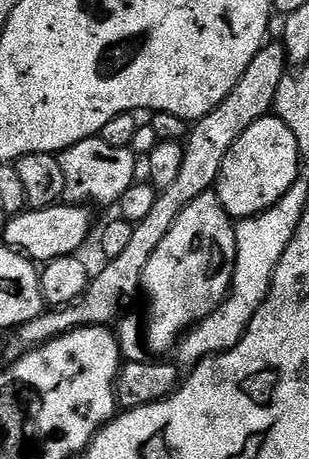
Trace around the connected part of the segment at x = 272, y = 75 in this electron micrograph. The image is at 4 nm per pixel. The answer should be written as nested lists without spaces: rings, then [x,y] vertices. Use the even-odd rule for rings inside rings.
[[[280,43],[265,44],[259,51],[259,55],[255,55],[255,59],[251,59],[251,64],[247,66],[247,71],[243,71],[239,83],[235,83],[235,87],[231,87],[231,95],[227,95],[227,99],[223,99],[223,103],[219,103],[219,107],[215,107],[215,111],[192,122],[183,142],[185,147],[183,163],[175,183],[171,183],[171,187],[160,190],[153,210],[148,213],[147,219],[134,224],[131,243],[119,254],[119,259],[105,261],[102,269],[98,273],[96,270],[92,274],[89,286],[85,288],[85,294],[79,299],[75,299],[70,305],[43,312],[35,319],[31,319],[31,323],[16,330],[18,350],[28,351],[39,345],[46,345],[51,339],[62,337],[64,333],[70,333],[72,329],[82,329],[92,325],[108,326],[122,316],[121,308],[136,293],[138,296],[142,292],[143,271],[147,267],[151,255],[155,255],[159,243],[163,243],[167,231],[171,231],[175,219],[179,215],[183,215],[185,208],[191,203],[195,203],[195,199],[199,199],[199,195],[210,192],[216,186],[223,159],[226,158],[231,147],[235,146],[235,141],[253,123],[258,123],[259,119],[270,116],[275,91],[279,91],[279,83],[283,83],[283,75],[286,71],[285,46]]]

